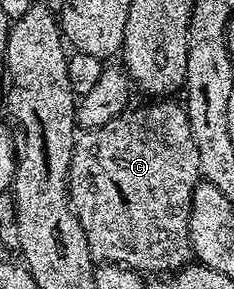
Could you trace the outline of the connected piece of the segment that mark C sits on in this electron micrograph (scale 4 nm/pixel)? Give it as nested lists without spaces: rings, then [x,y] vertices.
[[[147,101],[144,107],[133,108],[134,106],[132,106],[114,117],[108,124],[84,130],[75,140],[75,152],[71,158],[69,176],[71,206],[75,208],[75,215],[81,221],[81,229],[85,229],[85,237],[91,246],[91,254],[96,260],[117,263],[144,273],[167,273],[172,269],[184,266],[192,258],[189,217],[191,216],[191,202],[195,186],[201,181],[197,141],[193,141],[193,129],[189,123],[186,106],[182,102],[171,102],[175,101]]]

